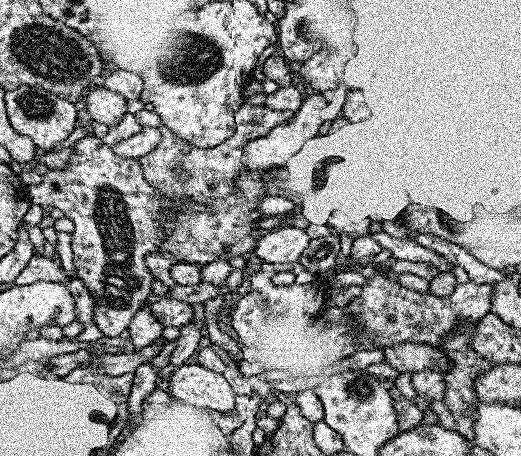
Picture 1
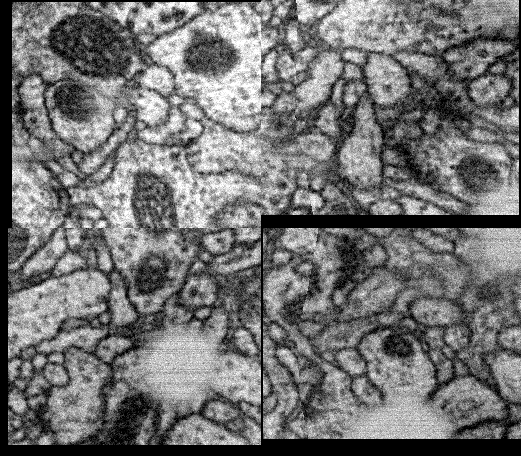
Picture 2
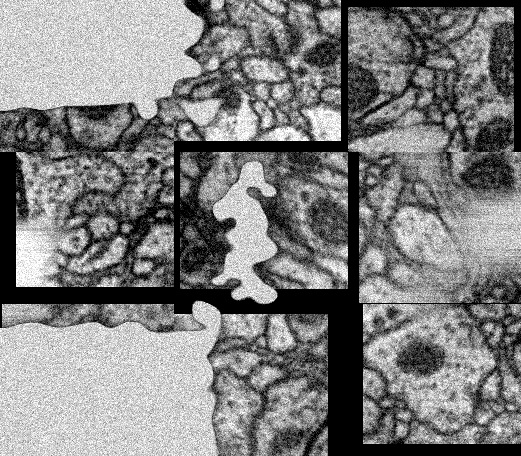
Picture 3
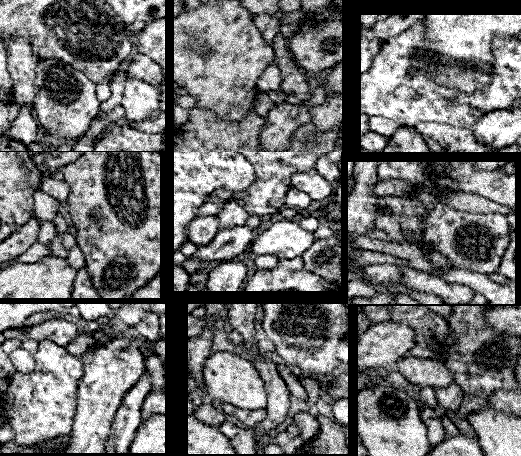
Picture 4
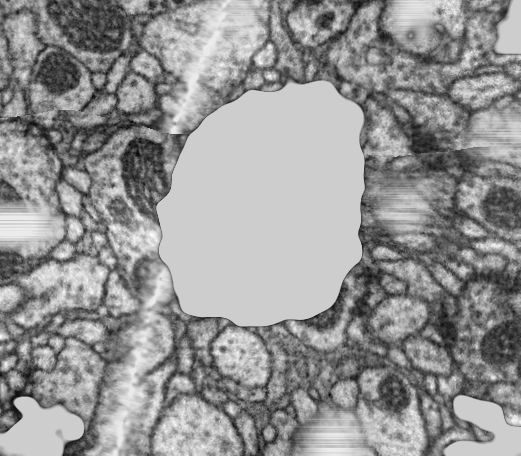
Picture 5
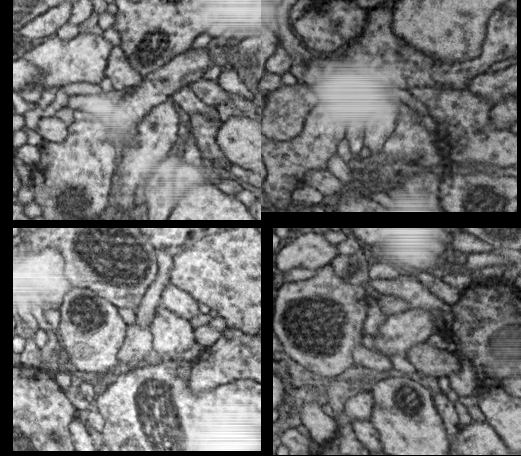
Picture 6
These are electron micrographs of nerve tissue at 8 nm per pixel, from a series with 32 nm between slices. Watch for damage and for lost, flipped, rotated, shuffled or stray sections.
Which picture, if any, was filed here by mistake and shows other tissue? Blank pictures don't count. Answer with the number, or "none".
none

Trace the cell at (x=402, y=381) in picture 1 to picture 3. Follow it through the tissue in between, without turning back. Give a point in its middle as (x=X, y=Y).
(x=262, y=91)

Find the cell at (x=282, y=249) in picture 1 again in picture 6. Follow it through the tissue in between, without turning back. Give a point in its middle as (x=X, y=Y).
(x=309, y=251)

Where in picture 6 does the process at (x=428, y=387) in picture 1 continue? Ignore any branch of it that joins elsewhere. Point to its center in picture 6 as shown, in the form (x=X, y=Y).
(x=465, y=383)

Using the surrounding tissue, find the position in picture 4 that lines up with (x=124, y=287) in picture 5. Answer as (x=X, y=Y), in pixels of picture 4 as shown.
(x=89, y=288)

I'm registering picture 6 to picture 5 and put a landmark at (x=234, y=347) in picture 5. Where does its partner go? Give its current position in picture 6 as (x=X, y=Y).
(x=239, y=137)

